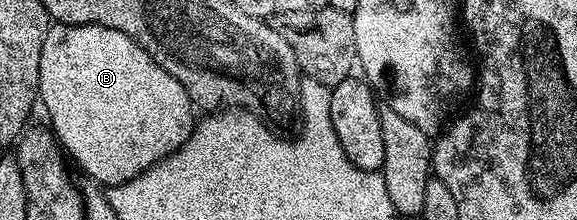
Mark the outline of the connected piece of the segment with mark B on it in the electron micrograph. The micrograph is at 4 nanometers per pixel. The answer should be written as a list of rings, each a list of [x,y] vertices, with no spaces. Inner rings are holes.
[[[50,24],[47,39],[43,39],[43,55],[39,59],[39,87],[37,91],[40,104],[42,106],[45,104],[45,113],[49,116],[50,121],[48,124],[51,126],[62,150],[68,154],[71,161],[71,156],[73,156],[74,162],[72,161],[72,164],[74,166],[77,164],[89,176],[86,178],[90,182],[102,187],[122,185],[131,179],[135,179],[140,173],[147,171],[155,163],[159,163],[167,155],[174,153],[179,147],[183,147],[183,143],[187,143],[187,139],[193,133],[195,124],[193,113],[195,114],[195,109],[189,100],[187,91],[183,91],[179,79],[167,75],[167,71],[163,71],[163,67],[159,67],[159,63],[155,63],[155,59],[151,59],[151,55],[147,51],[143,51],[143,47],[139,47],[139,43],[135,43],[122,33],[112,33],[109,29],[98,31],[92,25]]]

